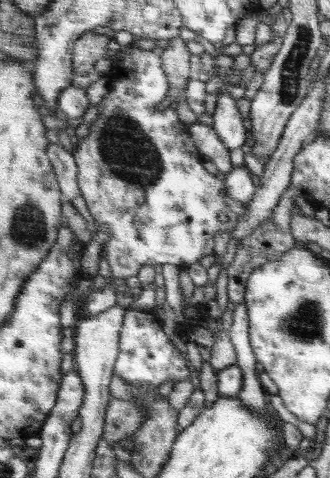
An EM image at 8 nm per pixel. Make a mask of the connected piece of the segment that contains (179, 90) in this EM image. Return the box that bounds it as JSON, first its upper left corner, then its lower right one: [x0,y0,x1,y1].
[162,35,198,126]

